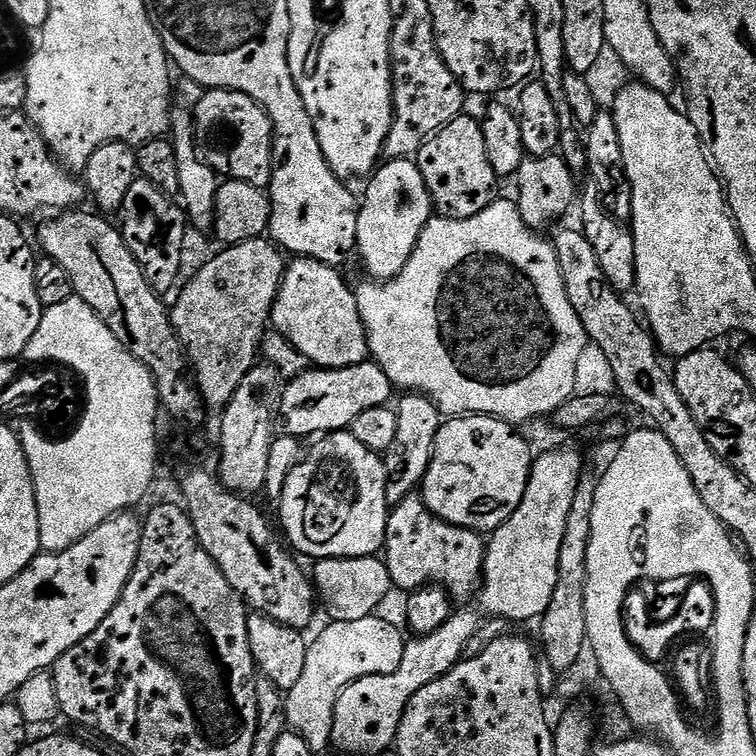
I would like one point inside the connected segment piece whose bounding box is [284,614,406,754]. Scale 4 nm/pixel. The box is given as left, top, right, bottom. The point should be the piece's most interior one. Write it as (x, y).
(346, 651)

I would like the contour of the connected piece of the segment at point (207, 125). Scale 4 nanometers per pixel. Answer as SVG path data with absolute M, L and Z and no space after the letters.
M210 88L194 107L196 146L200 156L221 177L267 189L272 182L274 133L264 107L244 92Z

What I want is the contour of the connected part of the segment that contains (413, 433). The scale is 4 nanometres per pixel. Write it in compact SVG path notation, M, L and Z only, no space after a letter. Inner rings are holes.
M404 394L400 404L395 405L398 418L398 431L390 450L382 453L384 469L388 471L386 482L386 502L395 506L406 497L413 495L423 485L426 470L430 470L430 458L434 454L434 438L438 438L438 430L442 423L440 407L428 396Z

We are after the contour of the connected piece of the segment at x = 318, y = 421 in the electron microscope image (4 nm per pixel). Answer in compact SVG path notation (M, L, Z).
M375 362L345 368L317 368L303 372L283 385L278 405L278 428L283 435L305 438L351 429L354 418L374 406L385 406L394 393L390 378Z

